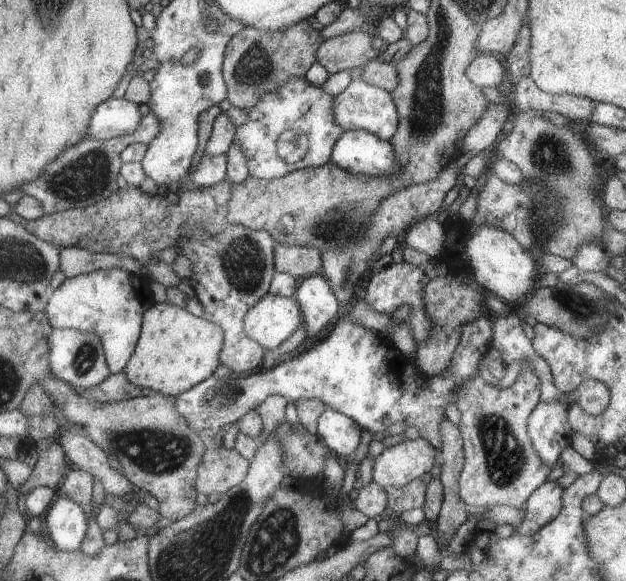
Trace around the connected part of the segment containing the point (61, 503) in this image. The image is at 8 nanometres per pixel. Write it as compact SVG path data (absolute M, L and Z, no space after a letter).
M58 498L48 509L44 523L56 547L75 552L80 550L86 531L90 529L88 518L89 514L79 503L70 498Z

